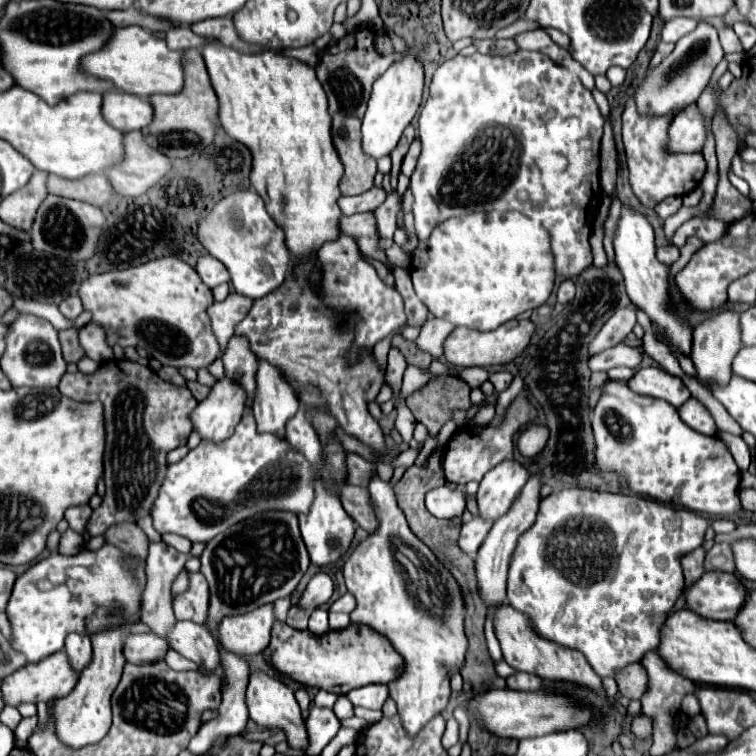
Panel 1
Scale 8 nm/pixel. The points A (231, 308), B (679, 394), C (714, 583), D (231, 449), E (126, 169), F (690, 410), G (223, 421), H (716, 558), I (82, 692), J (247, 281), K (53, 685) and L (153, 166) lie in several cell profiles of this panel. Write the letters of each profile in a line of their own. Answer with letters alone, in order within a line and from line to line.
A
B
C
D
E L
F
G
H
I
J
K

